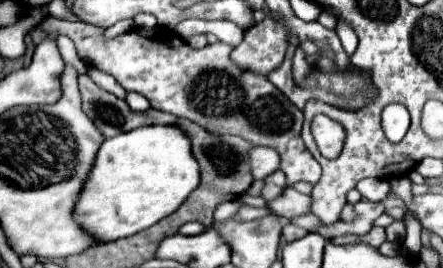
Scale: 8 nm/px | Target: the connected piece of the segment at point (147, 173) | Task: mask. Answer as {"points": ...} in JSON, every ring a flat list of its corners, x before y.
{"points":[[175,125,139,127,115,135,111,139,105,139,105,143,99,147,93,167,87,175,87,181,83,183,79,199,73,207,75,209,73,219,97,243,111,243,123,237,131,237,139,231,145,231,163,217,171,215,197,185,199,185,199,165,191,155,191,143,183,135,183,131,179,131]]}

